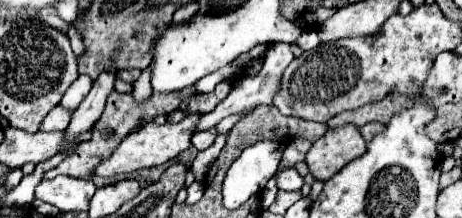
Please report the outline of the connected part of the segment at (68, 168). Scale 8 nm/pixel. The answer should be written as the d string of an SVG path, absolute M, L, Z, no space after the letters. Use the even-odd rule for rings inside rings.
M112 91L112 93L108 95L108 99L106 99L106 109L104 109L104 113L102 113L100 121L96 121L96 131L92 133L92 139L86 141L86 143L80 143L80 145L76 147L76 151L74 151L70 157L66 157L58 167L46 171L46 173L44 173L44 179L52 179L52 177L56 177L56 175L88 177L88 175L92 173L92 169L94 169L100 161L104 161L108 155L112 155L112 151L116 149L116 145L120 145L120 141L122 141L128 133L132 133L134 129L138 129L144 121L152 121L156 115L162 115L162 105L164 105L168 111L170 111L170 109L176 111L176 109L180 109L180 103L182 103L180 93L152 93L150 99L138 103L138 101L132 97L132 93L116 93L116 91Z

